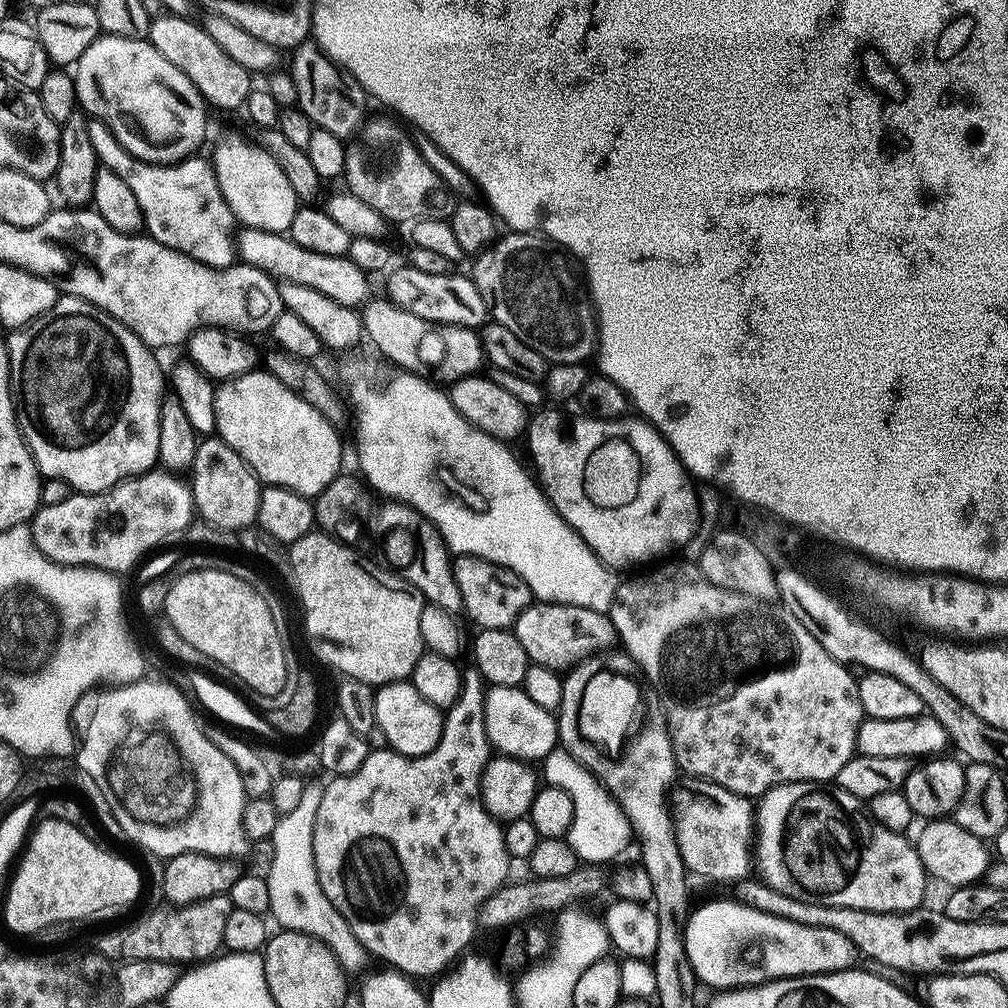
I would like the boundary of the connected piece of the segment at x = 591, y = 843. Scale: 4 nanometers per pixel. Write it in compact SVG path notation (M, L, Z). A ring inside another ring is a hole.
M562 746L552 749L549 756L542 761L544 776L553 788L561 788L574 802L574 818L570 822L570 830L566 837L568 844L576 851L577 861L588 866L604 866L607 860L620 856L628 848L628 843L634 840L632 824L628 815L620 809L604 785L597 780L594 773L586 770Z

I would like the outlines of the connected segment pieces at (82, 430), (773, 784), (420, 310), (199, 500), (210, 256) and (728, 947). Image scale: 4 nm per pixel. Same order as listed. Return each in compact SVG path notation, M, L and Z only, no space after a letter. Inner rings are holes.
M64 294L57 299L56 304L49 312L45 312L43 316L31 320L24 327L7 333L8 387L12 394L12 403L16 409L16 424L20 428L20 434L27 445L28 451L32 453L32 460L36 464L41 477L64 480L77 493L105 492L107 488L112 488L121 480L135 478L145 471L146 444L145 441L144 444L141 441L140 432L144 432L144 434L151 433L152 424L156 421L156 412L161 409L162 397L166 392L165 379L162 377L161 370L156 365L155 355L150 351L148 345L143 344L133 332L129 332L107 319L104 319L104 321L99 320L99 318L104 319L97 315L95 311L90 310L90 306L85 300L77 300Z
M664 564L653 572L644 572L641 576L630 577L629 580L621 579L616 585L610 609L610 619L619 643L624 643L629 658L640 667L641 674L656 691L656 700L664 711L662 724L668 733L668 741L672 744L672 757L676 760L677 769L681 773L685 772L685 777L709 780L711 784L749 798L759 798L765 792L775 790L779 784L835 781L838 770L842 770L842 766L846 766L846 762L854 755L856 731L864 716L856 698L857 677L851 676L848 673L851 671L839 660L835 660L818 642L818 638L814 638L814 634L810 634L810 630L806 630L802 622L798 622L798 618L791 616L787 610L772 607L776 606L714 586L704 579L699 567Z
M403 267L394 269L384 280L384 296L388 303L432 324L458 324L474 330L485 323L484 303L467 275L422 274L422 270Z
M208 436L197 443L188 485L192 492L193 507L201 519L227 532L249 527L255 521L259 497L255 493L243 494L242 470L244 463L241 457L219 437Z
M177 162L167 166L161 166L154 172L145 172L134 179L131 189L135 189L134 198L140 196L138 206L140 214L148 212L148 221L143 224L147 235L153 240L157 240L162 246L172 248L183 256L189 256L191 260L197 260L200 264L208 264L212 268L229 268L233 263L232 256L226 249L220 248L220 232L216 229L216 220L212 217L212 212L208 209L208 200L204 197L204 192L200 189L200 184L196 181L196 176L185 165L187 163Z
M732 902L704 904L687 917L682 928L684 955L686 964L704 984L716 988L712 990L731 990L750 988L753 984L766 984L770 980L787 980L790 976L821 976L827 972L844 972L857 963L858 953L854 942L838 930L808 927L805 924L792 923L778 919L759 908L748 910Z

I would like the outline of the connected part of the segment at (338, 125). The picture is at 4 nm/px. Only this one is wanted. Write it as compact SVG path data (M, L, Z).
M301 42L291 49L292 61L288 64L288 76L292 79L292 88L296 91L295 107L311 118L313 125L330 130L330 134L341 138L353 135L352 131L359 129L362 124L360 112L348 101L344 93L344 84L340 81L342 72L333 64L315 43Z

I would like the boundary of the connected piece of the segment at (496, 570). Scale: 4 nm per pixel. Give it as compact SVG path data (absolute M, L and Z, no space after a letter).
M457 555L452 561L452 577L458 586L458 594L462 605L463 615L468 615L476 623L477 629L481 628L506 628L511 629L516 619L523 614L528 605L533 603L532 592L522 582L518 574L514 574L509 568L503 568L501 564L492 564L488 560L481 560L475 556Z

